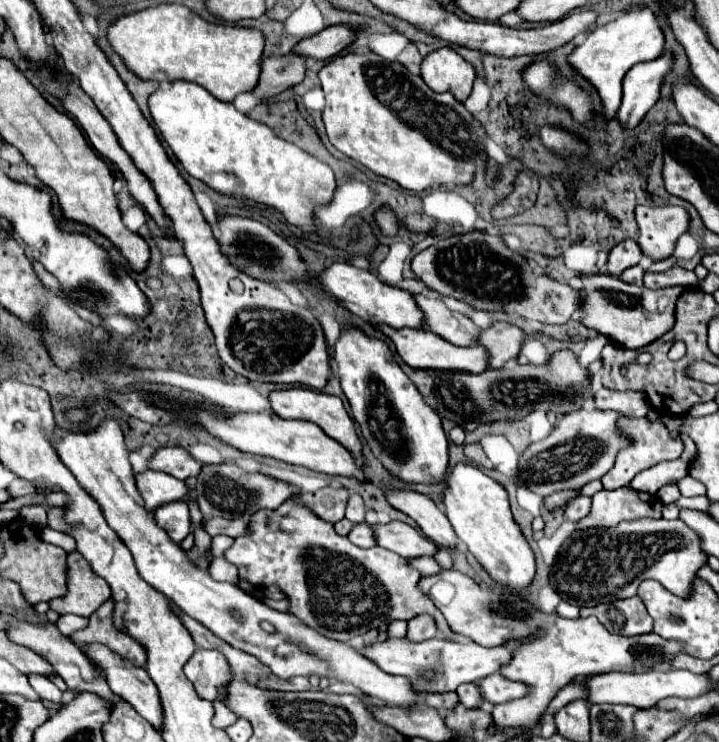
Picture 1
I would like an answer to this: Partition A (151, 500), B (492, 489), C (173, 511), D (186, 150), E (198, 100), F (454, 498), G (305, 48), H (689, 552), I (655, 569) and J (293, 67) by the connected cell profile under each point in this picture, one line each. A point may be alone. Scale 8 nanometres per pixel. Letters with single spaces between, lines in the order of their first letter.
A
B F
C
D E
G
H I
J

